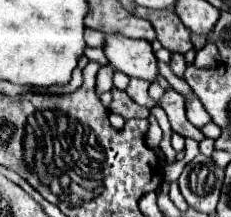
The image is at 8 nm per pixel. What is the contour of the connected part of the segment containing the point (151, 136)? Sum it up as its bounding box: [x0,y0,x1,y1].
[146,114,162,149]

